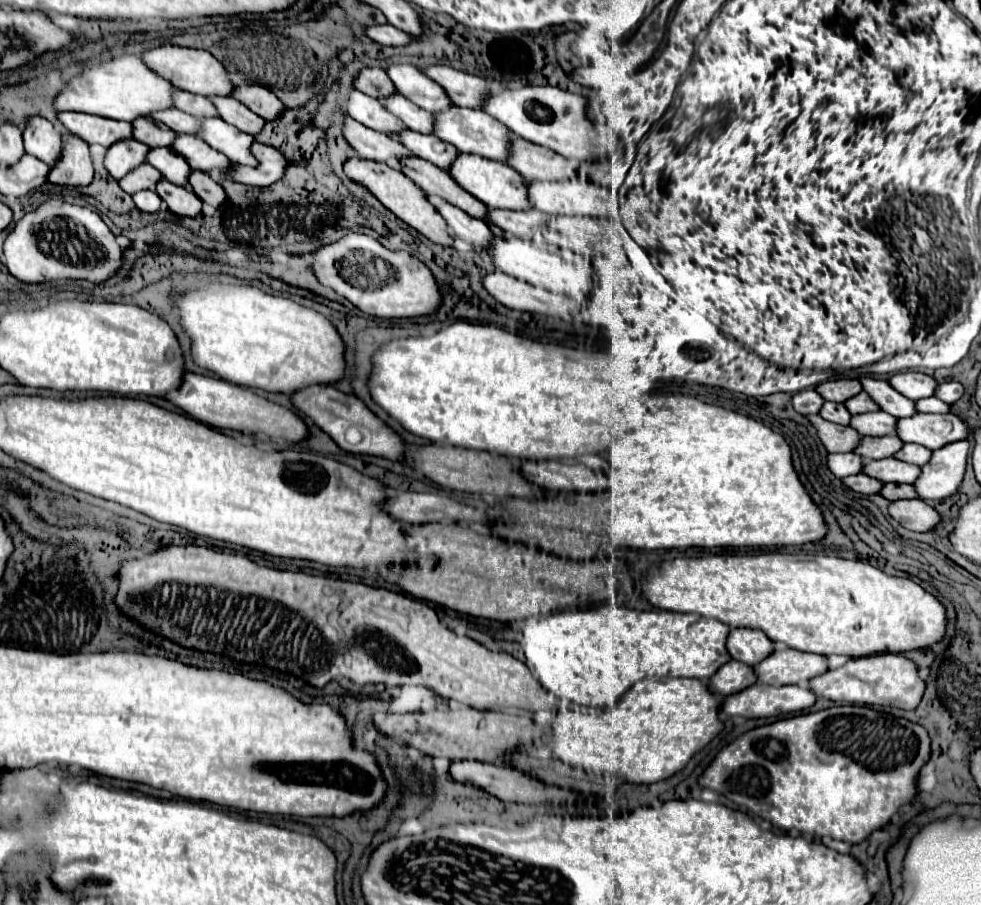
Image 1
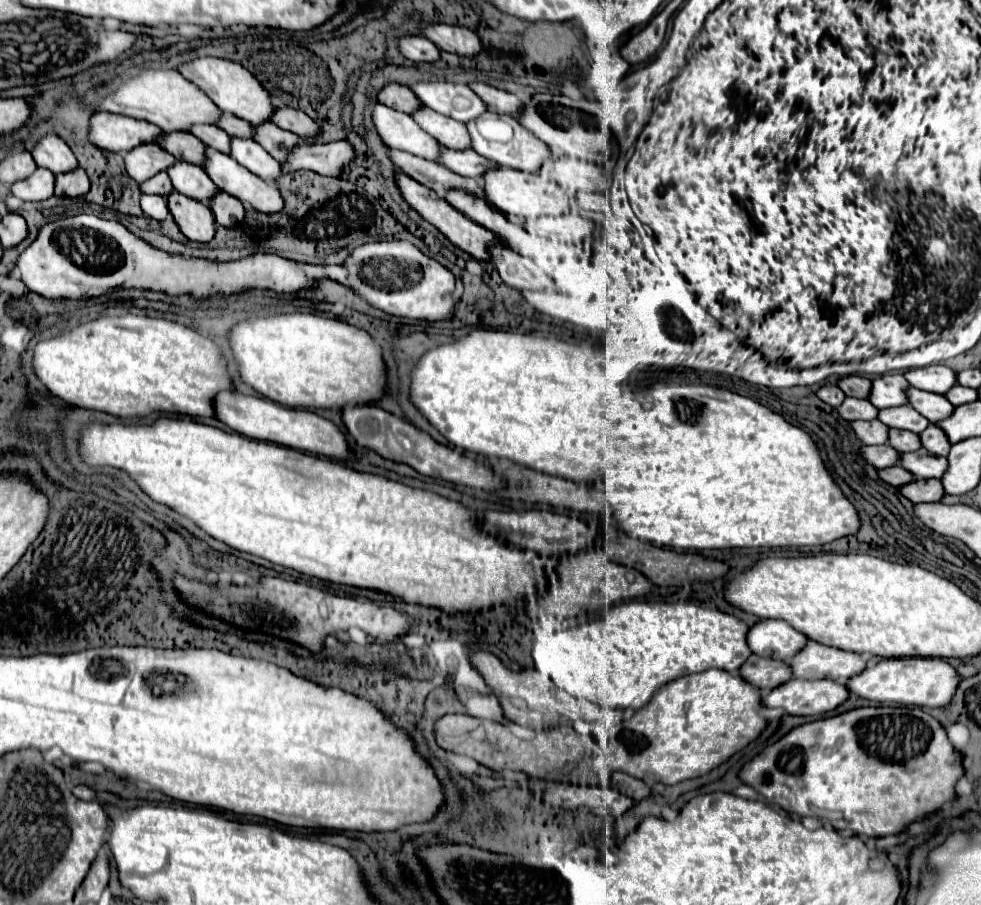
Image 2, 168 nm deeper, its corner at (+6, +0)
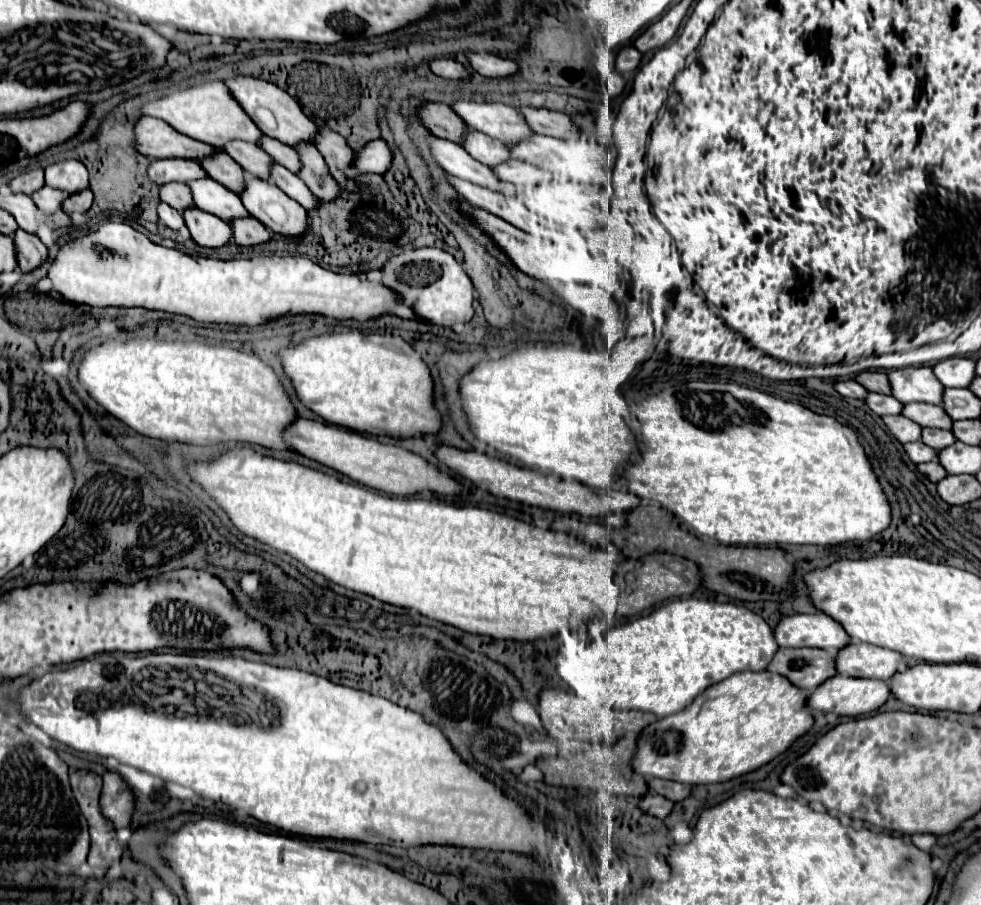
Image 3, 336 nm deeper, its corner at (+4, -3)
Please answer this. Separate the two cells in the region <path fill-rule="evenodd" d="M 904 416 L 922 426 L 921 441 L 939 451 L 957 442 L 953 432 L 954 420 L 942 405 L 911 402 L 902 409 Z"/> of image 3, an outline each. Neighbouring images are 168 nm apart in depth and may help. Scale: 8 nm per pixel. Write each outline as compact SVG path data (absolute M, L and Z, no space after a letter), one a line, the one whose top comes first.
M911 402L905 404L901 414L922 427L953 429L954 420L942 405Z
M923 427L921 441L927 444L927 447L941 451L956 443L957 439L955 439L953 429Z

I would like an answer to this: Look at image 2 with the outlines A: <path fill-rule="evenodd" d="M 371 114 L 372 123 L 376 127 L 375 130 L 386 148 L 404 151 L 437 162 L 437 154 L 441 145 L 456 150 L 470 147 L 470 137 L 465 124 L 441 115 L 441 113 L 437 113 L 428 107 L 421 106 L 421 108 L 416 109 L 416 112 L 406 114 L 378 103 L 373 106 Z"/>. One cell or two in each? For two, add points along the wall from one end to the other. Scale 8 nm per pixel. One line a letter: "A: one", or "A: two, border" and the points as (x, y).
A: two, border (410, 114), (409, 116), (425, 132), (433, 136), (441, 144)

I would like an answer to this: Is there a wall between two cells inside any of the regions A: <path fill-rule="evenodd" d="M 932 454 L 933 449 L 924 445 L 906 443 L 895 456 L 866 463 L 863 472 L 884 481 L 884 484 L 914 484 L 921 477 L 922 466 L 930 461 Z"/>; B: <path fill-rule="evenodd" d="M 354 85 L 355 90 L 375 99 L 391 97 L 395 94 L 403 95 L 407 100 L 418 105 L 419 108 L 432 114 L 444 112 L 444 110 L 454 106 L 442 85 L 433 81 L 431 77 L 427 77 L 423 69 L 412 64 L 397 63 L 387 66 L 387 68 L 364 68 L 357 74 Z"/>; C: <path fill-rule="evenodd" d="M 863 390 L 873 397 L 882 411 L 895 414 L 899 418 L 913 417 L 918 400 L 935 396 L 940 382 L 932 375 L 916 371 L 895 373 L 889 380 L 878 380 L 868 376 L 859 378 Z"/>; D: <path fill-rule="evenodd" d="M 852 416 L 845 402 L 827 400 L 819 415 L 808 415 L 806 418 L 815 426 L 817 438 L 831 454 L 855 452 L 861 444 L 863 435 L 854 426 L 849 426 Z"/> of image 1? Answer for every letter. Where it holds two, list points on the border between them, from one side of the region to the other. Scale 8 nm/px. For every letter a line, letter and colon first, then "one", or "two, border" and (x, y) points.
A: two, border (894, 457), (899, 457), (902, 460), (914, 462), (921, 466)
B: two, border (385, 68), (385, 72), (397, 93)
C: two, border (889, 380), (900, 392), (917, 401)
D: two, border (818, 415), (827, 420), (848, 426)

